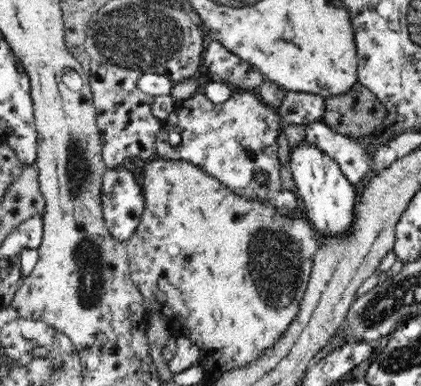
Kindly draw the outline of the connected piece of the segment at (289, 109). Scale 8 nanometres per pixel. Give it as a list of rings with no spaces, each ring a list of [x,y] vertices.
[[[288,91],[284,96],[279,113],[285,124],[306,125],[321,121],[326,102],[320,95]]]

